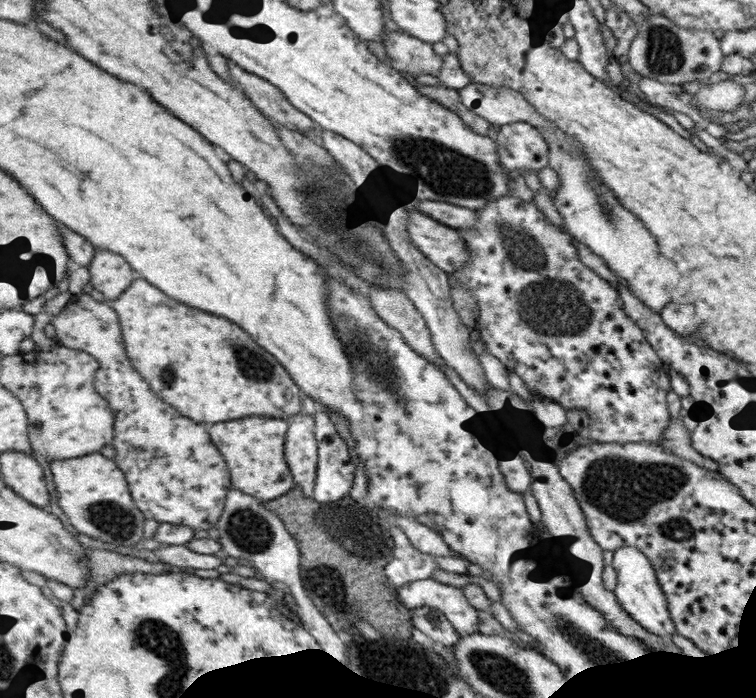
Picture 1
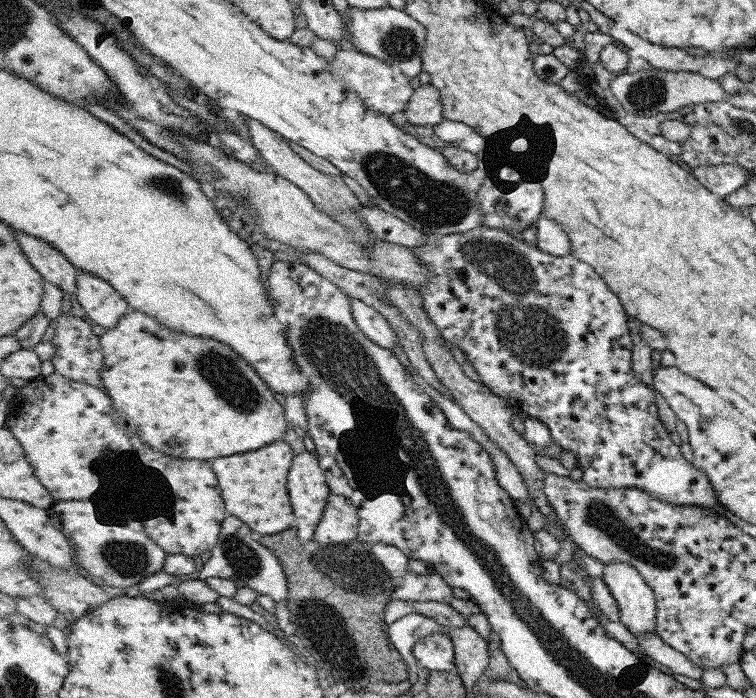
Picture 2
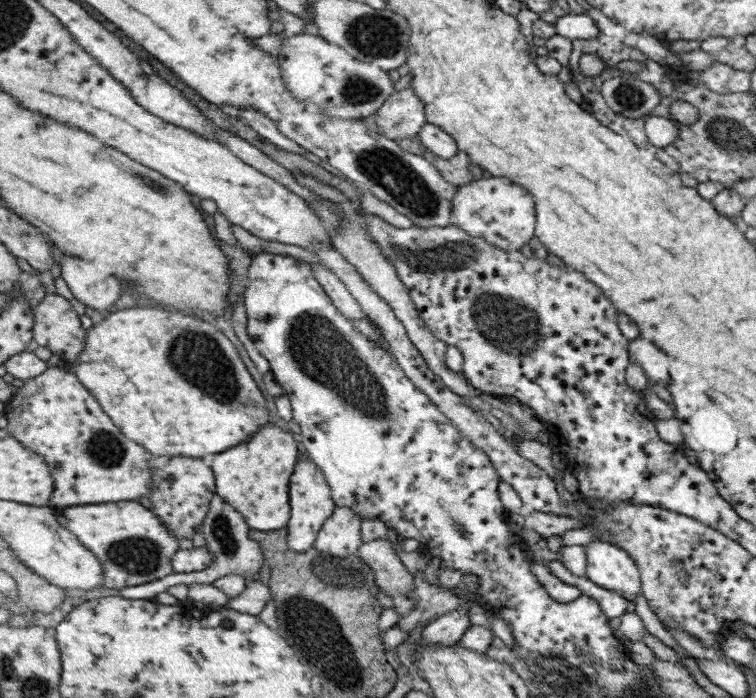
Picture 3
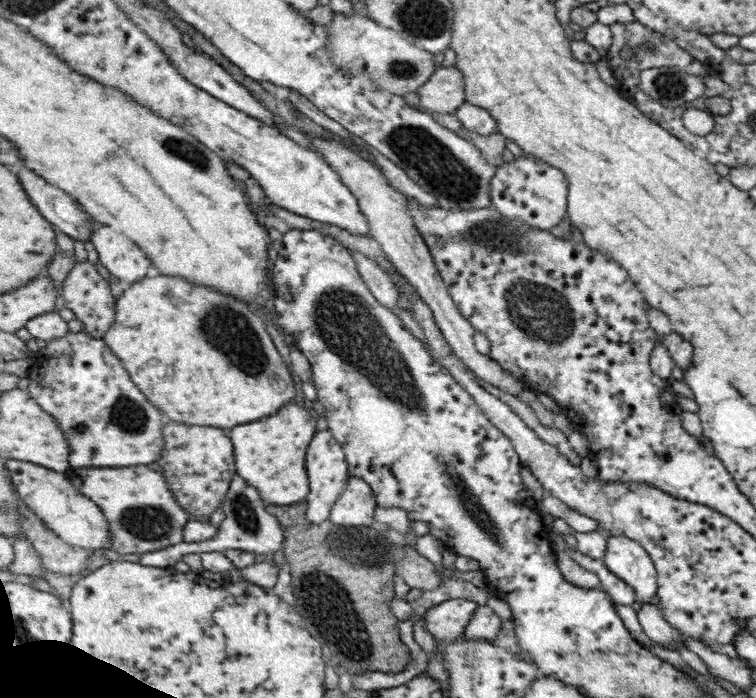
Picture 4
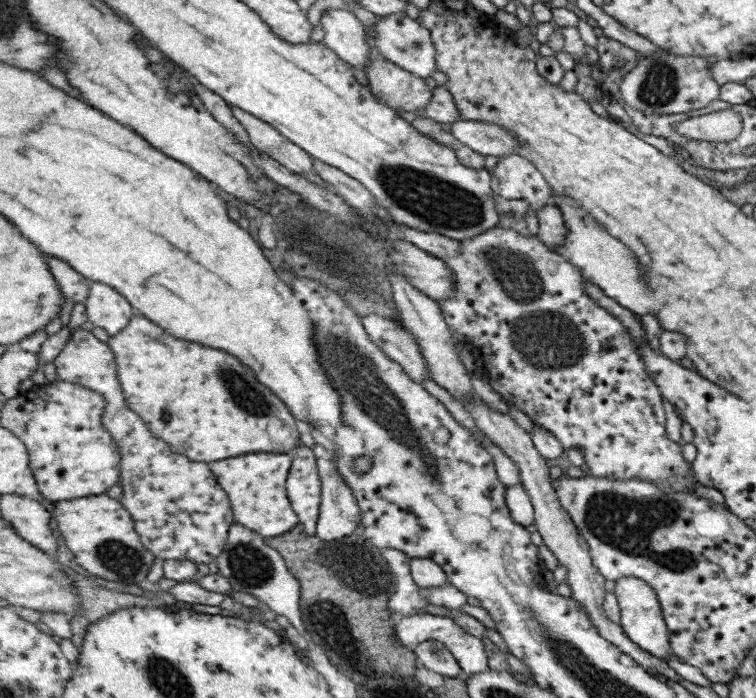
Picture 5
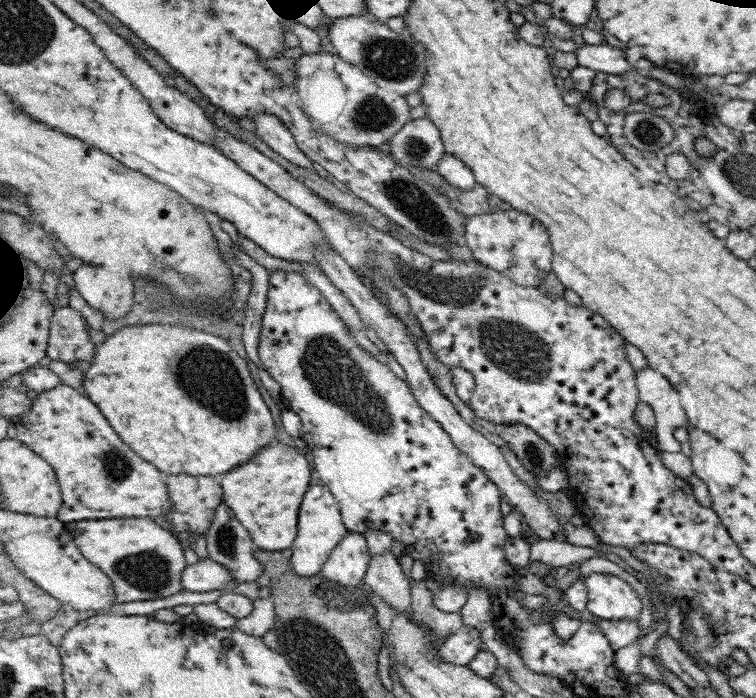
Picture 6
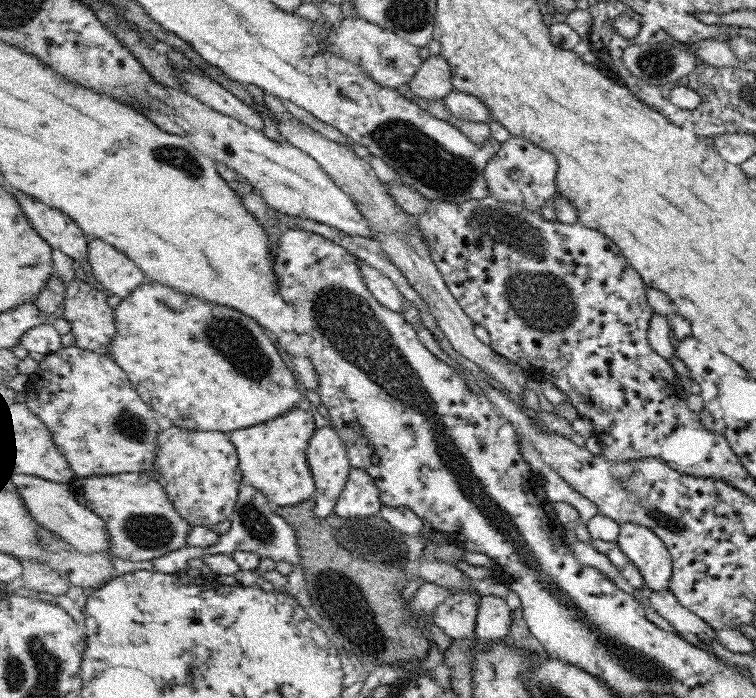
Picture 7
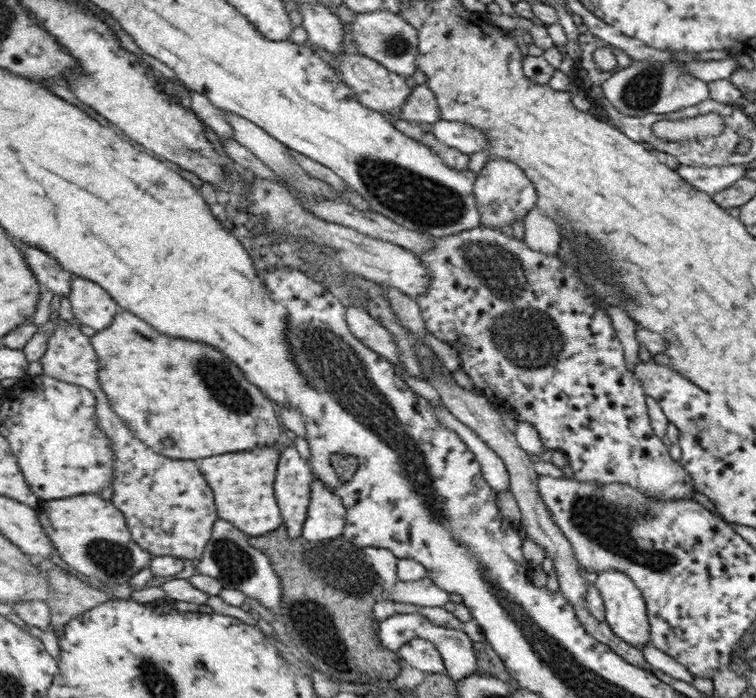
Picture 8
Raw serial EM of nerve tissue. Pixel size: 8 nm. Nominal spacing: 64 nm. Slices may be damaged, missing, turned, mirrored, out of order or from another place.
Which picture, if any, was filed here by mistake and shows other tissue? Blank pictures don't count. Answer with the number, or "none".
none

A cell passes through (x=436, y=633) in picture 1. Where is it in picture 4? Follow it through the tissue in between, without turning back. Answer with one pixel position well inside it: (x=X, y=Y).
(x=447, y=623)

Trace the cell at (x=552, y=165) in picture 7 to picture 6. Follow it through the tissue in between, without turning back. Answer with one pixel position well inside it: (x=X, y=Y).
(x=513, y=241)

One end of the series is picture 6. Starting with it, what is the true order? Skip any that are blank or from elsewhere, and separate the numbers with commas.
6, 3, 4, 7, 2, 8, 5, 1

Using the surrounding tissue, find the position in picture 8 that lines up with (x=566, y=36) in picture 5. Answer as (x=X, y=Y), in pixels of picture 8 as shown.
(x=554, y=36)

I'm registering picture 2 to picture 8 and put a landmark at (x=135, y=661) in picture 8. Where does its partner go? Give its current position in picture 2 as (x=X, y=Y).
(x=148, y=662)

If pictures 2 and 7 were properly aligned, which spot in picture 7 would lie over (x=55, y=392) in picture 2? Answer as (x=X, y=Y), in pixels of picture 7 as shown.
(x=74, y=367)

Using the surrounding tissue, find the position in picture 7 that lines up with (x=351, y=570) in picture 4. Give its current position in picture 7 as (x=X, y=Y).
(x=359, y=565)

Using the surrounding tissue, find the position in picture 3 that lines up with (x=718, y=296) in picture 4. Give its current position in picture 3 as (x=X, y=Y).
(x=693, y=304)

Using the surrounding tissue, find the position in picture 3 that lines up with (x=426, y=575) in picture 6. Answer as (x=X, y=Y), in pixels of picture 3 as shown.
(x=419, y=548)

